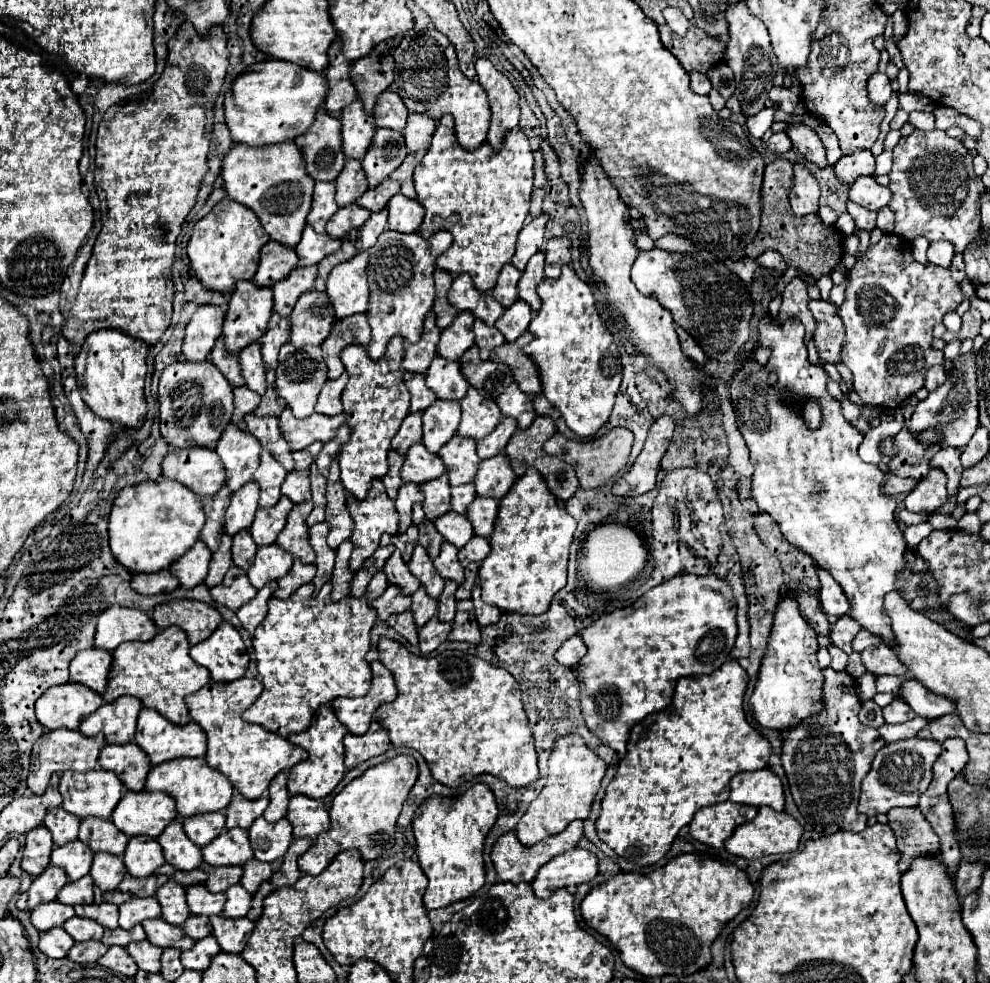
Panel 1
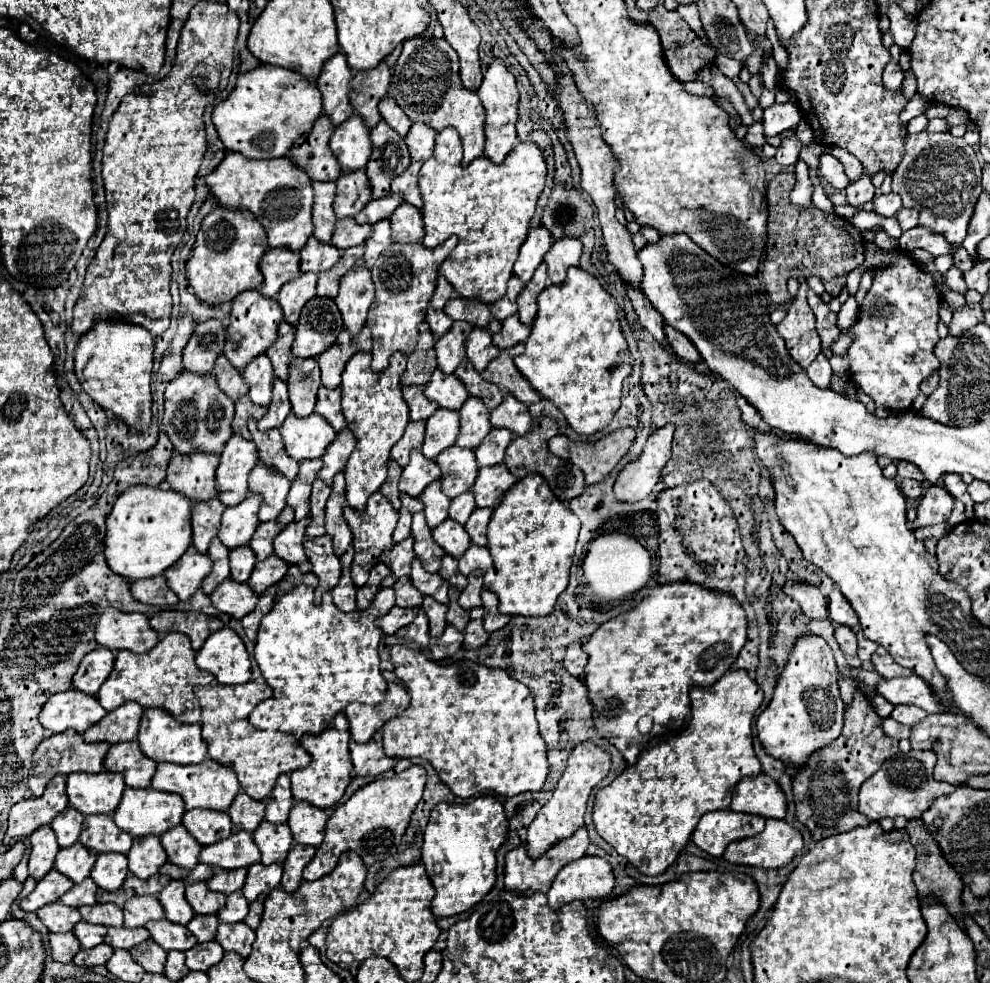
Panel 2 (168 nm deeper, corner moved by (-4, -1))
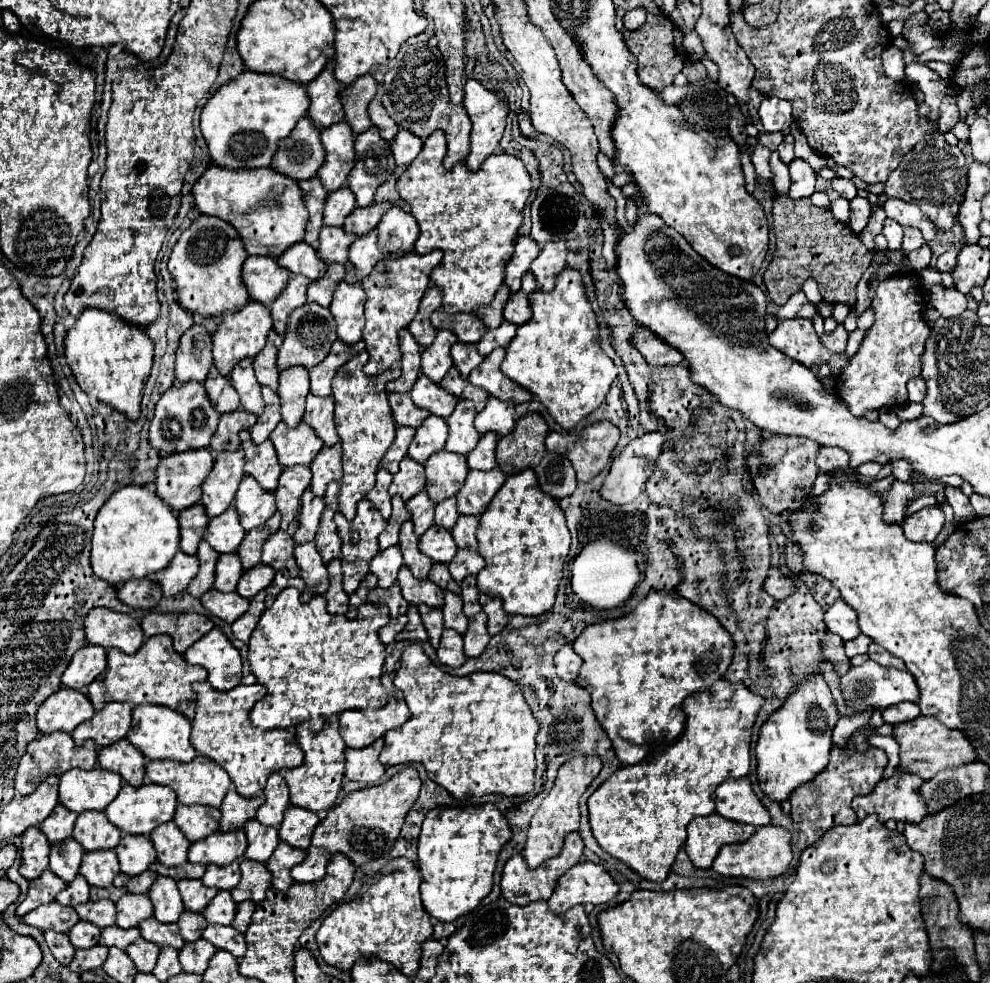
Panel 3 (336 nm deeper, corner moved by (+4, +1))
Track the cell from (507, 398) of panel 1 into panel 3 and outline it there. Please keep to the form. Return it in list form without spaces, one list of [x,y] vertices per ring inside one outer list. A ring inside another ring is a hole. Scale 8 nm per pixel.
[[[488,398],[486,408],[476,416],[474,424],[480,434],[498,432],[498,436],[506,436],[506,432],[514,430],[514,404],[502,402],[498,398]]]

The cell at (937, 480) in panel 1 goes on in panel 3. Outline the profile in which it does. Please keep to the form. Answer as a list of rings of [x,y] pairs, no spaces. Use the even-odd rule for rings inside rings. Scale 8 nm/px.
[[[940,506],[922,508],[902,522],[902,528],[904,528],[904,534],[908,540],[930,542],[930,544],[940,534],[942,526],[944,526],[944,514],[942,514]]]

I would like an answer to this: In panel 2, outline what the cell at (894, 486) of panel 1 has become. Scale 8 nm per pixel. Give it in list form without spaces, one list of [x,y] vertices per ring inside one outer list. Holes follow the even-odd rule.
[[[902,480],[900,490],[906,498],[920,498],[922,496],[922,484],[918,480]]]

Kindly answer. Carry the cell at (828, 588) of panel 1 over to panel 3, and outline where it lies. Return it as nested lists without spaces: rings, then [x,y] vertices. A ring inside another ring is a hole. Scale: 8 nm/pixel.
[[[836,600],[834,606],[830,606],[824,614],[824,622],[826,628],[832,634],[838,634],[842,640],[854,640],[860,634],[858,628],[858,614],[854,612],[854,608],[850,608],[846,602]]]

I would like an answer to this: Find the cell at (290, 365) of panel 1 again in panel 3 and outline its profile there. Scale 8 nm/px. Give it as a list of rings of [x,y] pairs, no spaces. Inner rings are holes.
[[[294,366],[294,368],[286,368],[280,372],[280,386],[276,394],[282,404],[280,412],[282,412],[284,424],[298,426],[302,422],[308,388],[310,388],[310,378],[308,378],[306,368]]]

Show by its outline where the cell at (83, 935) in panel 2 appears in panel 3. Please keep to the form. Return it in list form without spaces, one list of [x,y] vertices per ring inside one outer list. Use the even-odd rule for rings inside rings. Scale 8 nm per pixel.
[[[78,922],[70,932],[70,942],[74,948],[90,948],[90,946],[96,946],[98,944],[98,938],[100,938],[100,928],[90,924],[90,922]]]

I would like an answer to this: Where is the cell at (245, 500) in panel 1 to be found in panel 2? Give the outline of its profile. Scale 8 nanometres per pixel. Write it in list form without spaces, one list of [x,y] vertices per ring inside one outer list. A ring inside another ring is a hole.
[[[248,494],[246,500],[242,500],[238,506],[228,508],[226,514],[222,514],[222,526],[218,532],[222,544],[226,544],[232,550],[250,542],[252,534],[256,532],[256,526],[260,524],[258,506],[258,494]]]

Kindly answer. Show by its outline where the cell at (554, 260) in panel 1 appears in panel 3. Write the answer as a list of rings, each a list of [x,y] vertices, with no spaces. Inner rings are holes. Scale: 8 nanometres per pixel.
[[[556,240],[544,246],[538,258],[532,262],[530,272],[534,274],[538,288],[542,292],[550,292],[554,288],[556,276],[566,268],[566,242]]]

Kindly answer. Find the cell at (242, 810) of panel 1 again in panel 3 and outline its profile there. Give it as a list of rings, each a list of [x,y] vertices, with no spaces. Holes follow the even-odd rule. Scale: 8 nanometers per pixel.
[[[234,788],[228,790],[220,812],[220,830],[228,832],[232,828],[242,828],[246,824],[246,820],[252,820],[256,816],[256,810],[264,804],[264,796],[256,796],[256,798],[242,798]]]

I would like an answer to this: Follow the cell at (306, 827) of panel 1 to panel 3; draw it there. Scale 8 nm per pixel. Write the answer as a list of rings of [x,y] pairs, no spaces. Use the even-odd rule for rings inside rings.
[[[288,806],[284,812],[284,820],[278,828],[278,836],[288,846],[298,848],[298,850],[306,850],[310,846],[310,838],[312,838],[312,832],[318,822],[320,822],[318,814],[314,814],[306,808]]]

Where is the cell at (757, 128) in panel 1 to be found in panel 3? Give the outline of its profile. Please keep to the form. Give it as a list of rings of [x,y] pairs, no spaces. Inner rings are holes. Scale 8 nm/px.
[[[764,96],[758,116],[760,116],[760,122],[766,132],[786,132],[790,128],[790,124],[794,122],[790,102],[782,100],[782,98]]]

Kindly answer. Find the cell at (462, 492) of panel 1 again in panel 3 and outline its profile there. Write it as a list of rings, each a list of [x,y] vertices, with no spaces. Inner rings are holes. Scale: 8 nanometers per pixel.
[[[448,498],[436,504],[436,512],[434,512],[434,524],[442,526],[442,528],[452,528],[458,520],[458,510],[456,510],[456,500]]]

